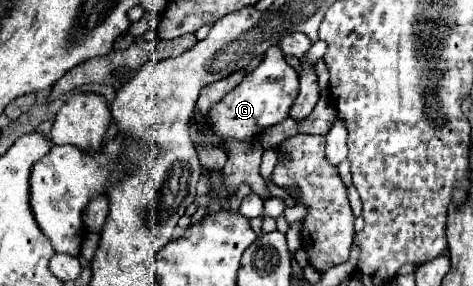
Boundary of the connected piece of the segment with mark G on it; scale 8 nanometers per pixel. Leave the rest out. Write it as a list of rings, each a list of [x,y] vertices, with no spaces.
[[[272,46],[272,50],[264,54],[258,68],[248,72],[244,80],[232,92],[228,92],[228,96],[220,100],[218,106],[212,108],[210,124],[222,140],[258,138],[264,128],[288,118],[296,96],[298,96],[298,72],[286,62],[284,52],[278,46]]]

